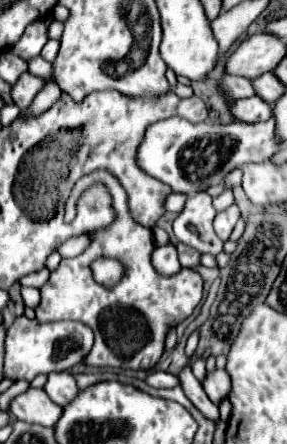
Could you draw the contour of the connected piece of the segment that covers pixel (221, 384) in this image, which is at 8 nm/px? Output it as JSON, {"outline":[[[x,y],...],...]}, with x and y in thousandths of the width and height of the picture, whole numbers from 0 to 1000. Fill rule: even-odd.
{"outline":[[[753,831],[746,840],[725,836],[725,849],[704,867],[711,867],[711,881],[746,912],[767,912],[767,903],[787,899],[801,890],[801,876],[808,876],[808,858],[780,831]]]}

